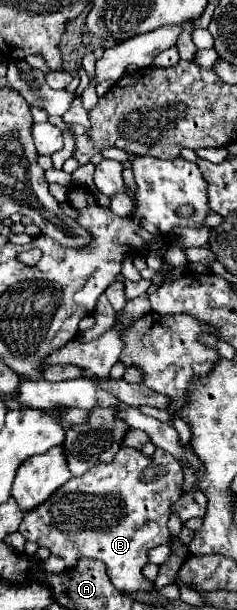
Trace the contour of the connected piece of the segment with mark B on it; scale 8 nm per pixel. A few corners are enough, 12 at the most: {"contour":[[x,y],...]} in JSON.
{"contour":[[123,447],[25,513],[19,531],[75,569],[149,591],[183,467]]}

